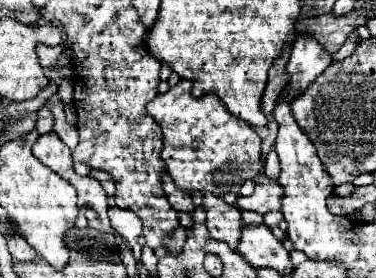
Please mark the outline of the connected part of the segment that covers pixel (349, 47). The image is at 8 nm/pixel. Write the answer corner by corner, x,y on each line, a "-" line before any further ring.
354,32
348,36
347,40
341,46
341,48
332,54
333,61
343,60
344,58
350,56
354,52
357,44
358,35
356,32

